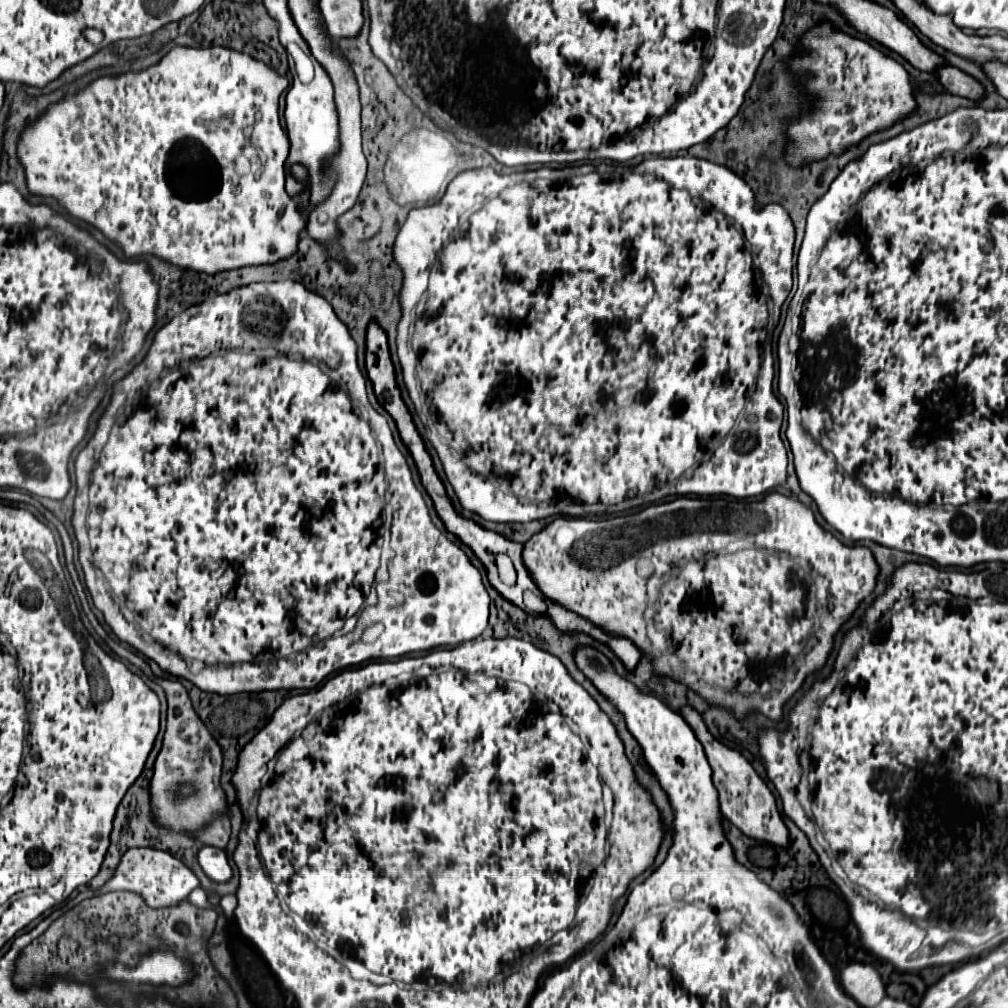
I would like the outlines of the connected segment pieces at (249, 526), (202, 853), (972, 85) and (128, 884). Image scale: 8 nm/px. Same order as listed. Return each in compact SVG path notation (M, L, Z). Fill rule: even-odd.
M274 281L274 283L250 283L250 285L244 285L244 287L236 287L236 289L232 289L232 291L230 291L230 293L224 293L224 295L216 295L216 297L212 297L212 299L206 299L206 301L204 301L204 303L198 303L198 305L192 305L192 307L188 307L188 311L182 311L182 313L180 313L180 315L174 315L174 317L172 317L172 319L170 319L170 321L168 321L168 323L166 323L166 325L164 325L164 327L160 327L160 329L158 329L158 331L156 331L156 335L154 335L154 339L152 339L152 345L150 345L150 349L148 349L148 353L146 353L146 357L144 357L144 359L142 359L142 363L138 363L138 365L136 365L136 367L134 367L134 369L132 369L132 373L128 373L128 375L126 375L126 377L124 377L124 379L122 379L122 381L118 381L118 383L114 383L114 393L112 393L112 399L110 399L110 405L108 405L108 407L106 407L106 411L104 411L104 413L102 413L102 417L100 417L100 419L98 419L98 427L96 427L96 431L94 431L94 435L92 435L92 437L90 437L90 441L88 441L88 445L86 445L86 447L84 447L84 449L82 449L82 451L80 451L80 453L78 453L78 457L76 457L76 461L74 461L74 469L76 469L76 499L74 499L74 515L72 515L72 527L74 527L74 535L76 535L76 539L78 539L78 561L80 561L80 565L82 565L82 569L84 569L84 581L86 581L86 587L88 587L88 591L90 591L90 595L92 595L92 601L94 601L94 607L96 607L96 609L100 609L100 611L102 611L102 615L104 615L104 621L105 621L105 623L106 623L106 624L107 624L107 625L108 625L108 626L109 626L109 627L110 627L110 628L111 628L111 630L112 630L112 632L113 632L113 633L114 633L114 634L115 634L115 635L116 635L116 637L118 637L118 640L119 640L119 641L121 641L121 642L124 642L124 643L126 643L126 644L128 644L128 645L132 645L132 647L134 647L134 649L138 649L138 651L140 651L140 653L142 653L142 655L146 655L146 657L148 657L148 659L152 659L152 661L156 661L156 663L158 663L158 665L160 665L160 669L162 669L162 671L166 671L166 673L170 673L170 675L174 675L174 677L182 677L182 679L186 679L186 681L190 681L190 683L194 683L194 685L196 685L196 687L198 687L198 689L202 689L202 691L206 691L206 693L218 693L218 695L234 695L234 693L252 693L252 691L278 691L278 689L312 689L312 687L316 687L316 685L318 685L318 683L320 683L320 681L322 681L322 679L326 679L326 677L328 677L328 675L330 675L330 673L334 673L334 671L340 671L340 669L346 669L346 667L350 667L350 665L358 665L358 663L362 663L362 661L368 661L368 659L392 659L392 657L400 657L400 655L406 655L406 653L414 653L414 651L428 651L428 649L434 649L434 647L448 647L448 645L458 645L458 643L464 643L464 641L470 641L470 639L476 639L476 637L478 637L478 635L480 635L480 633L482 633L482 631L484 631L484 629L486 629L486 625L488 625L488 605L490 605L490 597L488 597L488 593L486 593L486 589L484 589L484 585L482 585L482 575L480 575L480 571L478 571L478 569L476 569L476 567L474 567L474 565L472 565L472 563L470 563L470 559L468 559L468 557L466 557L466 553L464 553L464 551L462 551L462 549L460 549L460 547L458 547L458 545L454 545L454 543L452 543L452 541L449 541L449 539L448 539L448 538L447 538L447 536L446 536L446 534L445 534L445 533L440 533L440 531L438 531L438 529L436 529L436 527L434 527L434 523L432 523L432 521L430 521L430 515L428 515L428 509L426 509L426 503L424 503L424 497L422 497L422 493L420 493L420 491L418 491L418 489L416 489L416 485L414 485L414 481L412 481L412 473L410 473L410 469L408 469L408 465L406 465L406 459L404 459L404 455L403 455L403 454L402 454L402 453L400 453L400 451L398 451L398 447L397 447L397 445L396 445L396 443L395 443L395 442L394 442L394 437L393 437L393 434L392 434L392 431L391 431L391 429L390 429L390 427L389 427L389 424L388 424L388 421L387 421L387 419L386 419L386 418L385 418L385 417L384 417L384 415L382 415L382 414L380 414L380 413L379 413L379 412L378 412L378 411L377 411L377 410L375 410L375 409L374 409L374 408L373 408L373 407L372 407L372 405L371 405L371 403L370 403L370 402L369 402L369 399L368 399L368 396L367 396L367 390L366 390L366 380L367 380L367 379L366 379L366 377L365 377L365 375L364 375L364 374L363 374L363 373L362 373L362 371L361 371L361 370L360 370L360 368L359 368L359 366L358 366L358 363L357 363L357 345L356 345L356 343L355 343L355 341L354 341L354 339L353 339L353 338L352 338L352 337L350 337L350 333L348 333L348 327L346 327L346 325L344 325L344 323L342 323L342 321L340 321L340 319L338 319L338 317L336 317L336 313L334 313L334 309L332 309L332 305L330 305L330 303L328 303L328 301L326 301L326 299L324 299L324 297L320 297L320 295L318 295L318 293L314 293L314 291L308 291L308 289L306 289L306 287L304 287L304 285L300 285L300 283L296 283L296 281ZM266 349L268 349L268 351L276 351L276 355L272 355L272 357L260 357L260 355L256 355L256 353L252 353L252 351L262 351L262 353L268 353L268 351L266 351ZM330 371L332 371L332 373L334 373L334 375L338 375L338 381L334 381L334 379L332 379L332 377L330 377L330 375L328 375L328 373L330 373ZM140 389L146 389L146 391L144 391L144 405L142 405L142 411L132 411L132 415L130 415L130 417L128 417L128 419L126 419L126 423L124 423L124 425L122 425L122 435L120 435L120 441L118 441L118 443L106 443L106 439L108 439L108 433L110 433L110 427L112 427L112 425L114 425L114 417L116 417L116 413L118 413L118 411L122 411L122 407L124 407L124 401L126 401L126 399L128 399L128 397L134 397L134 393L136 393L136 391L140 391ZM384 504L386 504L386 505L390 505L390 510L389 510L389 509L387 509L387 508L386 508L386 509L385 509L385 511L384 511L384 515L383 515L383 518L384 518L384 519L388 519L388 518L391 518L391 517L392 517L392 524L391 524L391 527L390 527L390 532L391 532L391 541L390 541L390 546L391 546L391 548L392 548L392 549L393 549L393 551L394 551L394 554L395 554L395 555L394 555L394 557L393 557L393 558L392 558L392 559L391 559L391 560L390 560L390 561L389 561L389 562L388 562L388 573L389 573L389 578L388 578L388 580L387 580L387 581L385 581L385 582L381 582L381 583L379 583L379 584L377 584L377 585L376 585L376 588L375 588L375 583L374 583L374 575L376 575L376 571L378 571L378 567L380 567L380 549L382 549L382 541L380 541L380 539L378 539L378 529L380 529L380 513L382 513L382 509L384 509ZM88 539L90 539L90 549L92 549L92 551L94 551L94 561L96 561L96 563L98 563L98 565L100 565L100 571L102 571L102 573L104 573L104 575L102 575L102 573L100 573L100 571L98 571L98 569L96 569L96 567L94 567L94 563L92 563L92 551L90 551L90 553L88 553ZM112 595L118 595L118 597L120 597L120 599L122 599L122 597L124 597L124 599L126 599L126 607L128 607L128 609L130 609L130 611L134 611L134 613L138 613L138 621L136 621L136 623L130 623L130 621L126 621L126 619L124 619L124 615L120 615L120 613L118 613L118 605L116 605L116 603L114 603L114 599L112 599ZM377 623L380 623L380 624L382 624L382 625L383 625L383 627L384 627L384 629L383 629L383 631L382 631L382 633L381 633L381 634L380 634L380 637L378 637L378 639L376 639L376 641L374 641L374 642L368 642L368 643L366 643L366 642L364 642L364 641L362 641L362 640L361 640L361 637L362 637L362 635L363 635L363 633L364 633L364 631L365 631L365 629L366 629L366 628L368 628L368 627L370 627L370 626L372 626L372 625L374 625L374 624L377 624ZM190 661L202 661L202 663L204 663L204 665L206 665L206 667L204 667L204 669L202 669L202 675L200 675L200 673L192 673L192 671L190 671L190 667L188 667L188 663L190 663Z
M208 845L202 847L198 851L198 863L204 869L204 873L216 883L226 883L232 877L232 867L228 863L228 857L218 847L208 847Z
M956 67L938 69L938 77L940 77L940 83L946 87L946 91L950 91L952 95L968 97L972 101L980 101L984 97L984 87L974 77L962 73Z
M148 847L148 849L128 849L124 853L124 859L120 859L120 867L116 867L116 875L112 875L112 879L108 879L104 887L100 887L100 893L136 891L146 899L150 907L170 907L186 899L196 887L198 887L198 877L182 861L178 861L166 851Z

